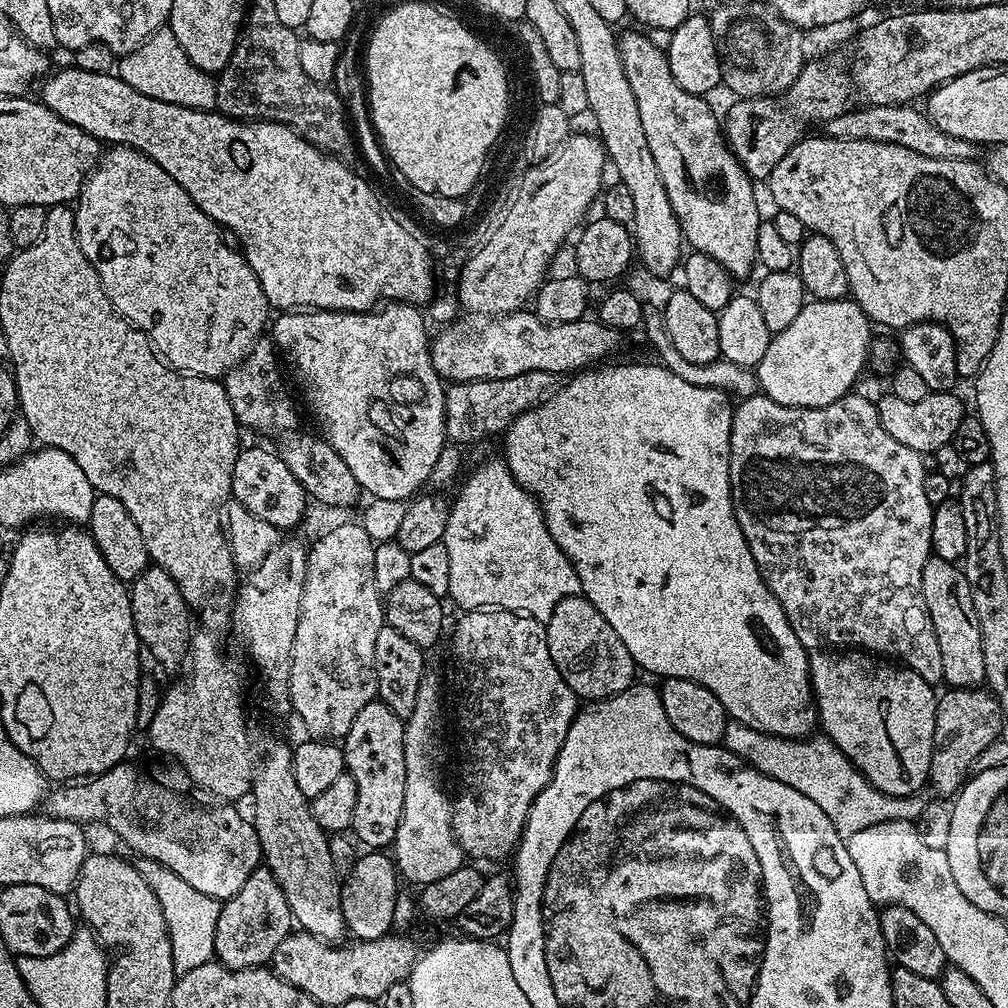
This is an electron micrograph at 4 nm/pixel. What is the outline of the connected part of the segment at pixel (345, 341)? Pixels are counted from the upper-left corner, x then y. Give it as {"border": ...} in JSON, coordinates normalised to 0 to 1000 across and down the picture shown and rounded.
{"border":[[[385,300],[372,308],[363,310],[332,310],[322,306],[314,306],[313,308],[282,308],[275,313],[278,314],[275,317],[273,314],[268,321],[268,336],[275,346],[281,350],[284,357],[284,352],[286,352],[287,359],[294,364],[294,369],[298,372],[298,389],[302,392],[302,397],[306,400],[311,415],[317,420],[316,432],[327,442],[331,442],[331,446],[335,446],[339,458],[343,458],[343,462],[347,462],[347,470],[351,470],[351,474],[357,479],[358,485],[364,491],[366,488],[366,493],[398,496],[400,498],[408,497],[420,485],[417,483],[422,483],[426,479],[428,467],[431,466],[432,459],[435,458],[435,452],[438,450],[442,441],[440,427],[442,381],[429,362],[427,329],[425,333],[425,325],[421,322],[421,319],[423,320],[422,311],[411,302]]]}

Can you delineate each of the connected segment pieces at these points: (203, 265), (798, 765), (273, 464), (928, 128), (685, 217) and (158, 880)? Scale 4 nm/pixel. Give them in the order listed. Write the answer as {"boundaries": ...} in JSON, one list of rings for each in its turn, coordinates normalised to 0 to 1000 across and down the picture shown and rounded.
{"boundaries":[[[[123,143],[108,146],[100,154],[82,185],[79,186],[79,192],[73,199],[73,209],[75,211],[77,244],[81,248],[81,252],[85,252],[90,264],[93,264],[93,268],[105,288],[105,295],[109,296],[112,306],[128,321],[139,326],[140,329],[147,330],[147,335],[151,338],[156,350],[170,364],[174,365],[176,369],[182,369],[188,373],[207,375],[221,375],[229,365],[238,364],[239,359],[246,354],[246,348],[254,342],[255,337],[263,332],[264,322],[268,317],[266,297],[264,292],[260,292],[260,284],[256,280],[252,268],[248,268],[248,264],[243,260],[241,253],[229,241],[226,243],[218,235],[220,230],[215,222],[192,201],[188,192],[185,192],[185,188],[181,188],[181,185],[177,185],[177,181],[173,181],[173,177],[169,177],[169,173],[165,173],[165,169],[161,169],[161,165],[157,165],[157,161],[153,161],[145,153],[127,147]]],[[[723,713],[718,721],[716,738],[742,761],[751,762],[772,776],[780,776],[780,780],[792,784],[792,788],[800,788],[800,792],[809,796],[815,803],[815,808],[823,812],[827,823],[835,830],[843,831],[851,827],[851,823],[859,823],[859,819],[871,819],[875,815],[909,815],[917,806],[916,789],[884,790],[871,784],[848,762],[843,752],[831,744],[829,737],[816,728],[806,728],[801,732],[765,730]]],[[[239,443],[232,458],[228,492],[233,499],[244,502],[248,510],[253,510],[255,514],[260,514],[260,518],[268,518],[268,522],[279,526],[290,523],[293,525],[308,501],[308,493],[302,487],[300,478],[292,474],[282,455],[266,444]]],[[[863,103],[853,108],[820,120],[820,134],[830,139],[862,139],[863,141],[879,141],[887,145],[899,145],[899,149],[907,149],[919,157],[938,157],[939,159],[968,159],[969,144],[961,139],[946,137],[946,133],[938,133],[938,129],[931,129],[922,117],[920,110],[909,108],[905,103]]],[[[623,32],[614,37],[617,65],[621,69],[625,89],[629,89],[629,101],[633,101],[633,117],[637,117],[641,145],[645,145],[645,153],[649,153],[653,173],[657,173],[657,185],[661,185],[661,196],[665,196],[665,204],[675,218],[675,228],[682,245],[704,252],[704,256],[715,262],[727,276],[742,274],[746,265],[749,267],[752,262],[752,224],[756,221],[750,190],[746,188],[748,180],[723,147],[715,120],[712,115],[710,119],[705,105],[701,103],[703,100],[677,89],[665,69],[660,49],[649,46],[646,35],[635,32]]],[[[139,851],[134,854],[134,859],[145,871],[145,875],[151,880],[153,887],[157,887],[157,895],[161,899],[165,911],[176,965],[188,964],[192,962],[192,958],[211,955],[214,947],[212,923],[216,923],[219,894],[192,883],[192,879],[181,875],[181,871],[177,871],[177,867],[173,867],[173,863],[161,859],[157,855]]]]}

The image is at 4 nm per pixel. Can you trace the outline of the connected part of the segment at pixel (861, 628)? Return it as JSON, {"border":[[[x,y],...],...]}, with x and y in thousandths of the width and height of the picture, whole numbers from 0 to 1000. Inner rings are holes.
{"border":[[[757,391],[737,394],[729,402],[724,423],[724,486],[728,510],[760,581],[766,586],[768,593],[772,593],[784,617],[784,625],[792,629],[792,637],[796,637],[798,643],[817,645],[822,641],[840,641],[842,644],[856,645],[861,649],[872,649],[892,657],[898,663],[907,664],[919,678],[929,681],[937,673],[935,645],[927,629],[921,602],[915,593],[915,565],[925,551],[923,522],[927,503],[923,498],[919,498],[919,461],[913,457],[916,456],[914,449],[903,446],[903,442],[895,442],[895,438],[889,438],[884,431],[879,431],[879,426],[871,415],[868,400],[864,396],[861,398],[857,393],[849,392],[842,391],[811,405],[776,403],[776,399],[768,399]]]}

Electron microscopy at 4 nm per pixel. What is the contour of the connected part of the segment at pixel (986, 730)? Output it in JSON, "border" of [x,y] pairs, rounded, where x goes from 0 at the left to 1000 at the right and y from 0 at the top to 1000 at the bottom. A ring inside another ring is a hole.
{"border":[[[941,682],[937,686],[940,687],[934,686],[929,695],[929,719],[927,720],[929,739],[921,772],[924,781],[927,780],[935,789],[943,791],[951,787],[962,763],[968,757],[970,748],[974,748],[974,744],[978,744],[987,734],[993,733],[992,721],[998,718],[998,712],[992,707],[992,698],[987,690],[975,682]]]}

